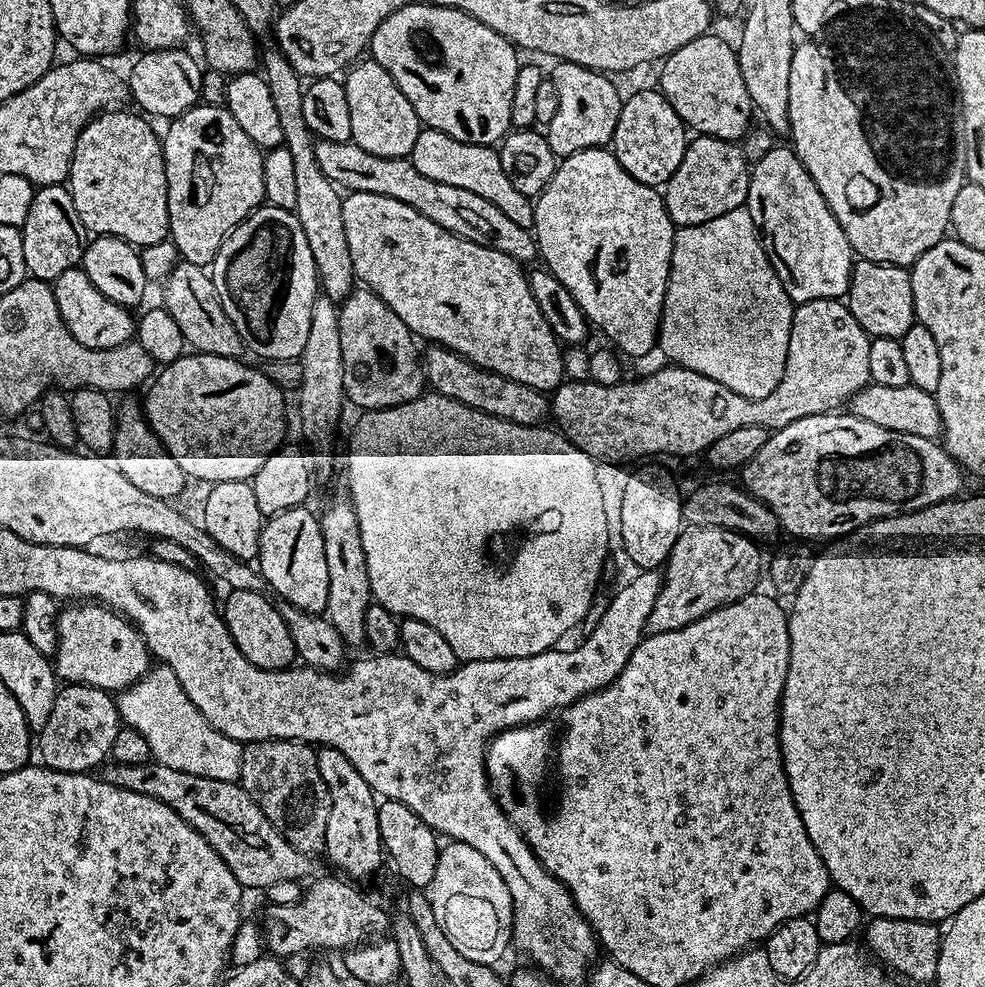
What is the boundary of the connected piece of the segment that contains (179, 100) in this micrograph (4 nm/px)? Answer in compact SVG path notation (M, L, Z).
M183 47L163 48L157 52L145 51L140 54L144 56L138 57L133 62L132 69L129 70L128 76L126 75L126 88L130 96L136 99L137 106L135 105L135 107L141 113L147 114L149 117L168 116L167 118L175 118L196 107L200 100L200 73L202 68L201 65L196 65L196 60L190 53L184 51Z

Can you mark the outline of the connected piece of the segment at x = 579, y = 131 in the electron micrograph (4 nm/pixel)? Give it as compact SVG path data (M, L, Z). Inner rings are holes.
M560 60L552 68L550 79L558 90L558 111L546 125L549 148L557 158L573 156L587 148L602 148L611 141L618 126L618 114L622 95L611 84L609 77L594 68L575 64L572 60Z

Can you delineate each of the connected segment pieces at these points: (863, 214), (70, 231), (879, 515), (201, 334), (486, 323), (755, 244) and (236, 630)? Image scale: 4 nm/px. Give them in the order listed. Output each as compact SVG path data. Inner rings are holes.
M814 42L804 43L795 45L790 62L789 122L796 156L814 178L859 259L910 266L930 246L945 239L950 228L950 206L954 206L954 197L966 183L960 177L960 168L956 167L952 176L944 184L936 184L936 188L915 188L888 180L876 168L876 160L872 160L872 152L868 152L868 144L860 136L856 108L840 92L832 66L816 52Z
M45 184L32 193L30 214L22 225L22 251L26 254L28 276L55 282L66 270L83 261L86 231L74 206L74 198L64 184Z
M839 411L823 412L806 418L798 418L798 422L790 422L790 426L775 429L762 446L762 450L758 450L758 454L754 454L754 458L750 458L750 462L742 469L744 491L763 502L775 514L779 527L783 531L785 528L792 538L799 538L804 542L817 542L816 540L824 540L827 536L848 536L851 532L858 531L859 528L860 531L867 529L868 525L873 524L875 520L884 520L888 516L898 516L905 512L917 512L923 508L941 504L944 500L959 497L965 491L963 490L964 480L966 481L965 473L956 463L955 458L936 440L918 438L918 434L898 434L894 430L882 430L882 426L874 426L874 422L866 422L851 414L840 415L844 414Z
M177 263L168 279L163 281L162 288L162 306L170 314L170 318L178 322L178 330L182 330L184 343L189 349L211 356L240 358L245 355L244 342L238 330L234 330L230 318L226 318L226 310L222 310L211 275L201 265Z
M348 192L343 197L343 201L342 222L346 226L346 243L350 245L350 262L354 262L357 281L363 287L369 288L371 292L377 292L382 298L382 302L386 302L386 306L390 306L390 310L394 310L394 314L398 314L398 318L402 318L402 322L406 322L413 337L419 338L421 341L423 341L422 339L428 340L424 342L431 342L441 348L448 348L460 356L465 356L471 364L476 364L499 376L510 378L514 382L522 382L522 386L530 386L545 394L555 392L561 384L565 383L562 345L550 330L546 318L542 318L542 310L538 310L538 302L534 302L534 294L528 285L528 272L520 269L523 268L521 261L510 258L510 254L502 254L502 250L490 250L486 246L478 246L474 242L463 240L442 230L442 226L430 222L430 218L418 214L418 210L414 210L406 202L398 202L394 198L386 198L382 194L366 194L365 192Z
M747 207L735 208L710 222L702 222L698 226L680 228L676 233L674 250L672 251L672 269L668 275L668 289L664 299L664 317L660 320L659 351L664 351L669 356L673 365L689 368L698 374L706 374L706 378L714 378L714 382L722 382L734 394L742 394L751 400L761 400L771 394L780 385L780 379L784 376L786 366L786 354L790 346L790 326L792 325L793 303L786 290L782 290L782 282L778 282L778 274L768 261L768 255L764 252L761 237L758 235L758 221L750 218Z
M229 591L227 595L228 601L222 604L222 615L238 650L242 650L244 657L259 668L287 669L297 659L297 652L279 607L275 603L272 605L267 595L259 592Z

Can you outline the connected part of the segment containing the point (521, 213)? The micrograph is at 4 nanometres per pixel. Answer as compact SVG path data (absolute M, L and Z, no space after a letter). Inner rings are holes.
M425 127L414 142L410 159L418 174L434 178L434 182L446 182L446 186L462 186L462 190L470 190L486 198L486 202L494 202L494 206L498 206L498 210L502 210L502 214L507 214L513 222L518 222L518 226L533 227L533 201L514 188L502 168L500 154L495 147L458 142L438 130Z

